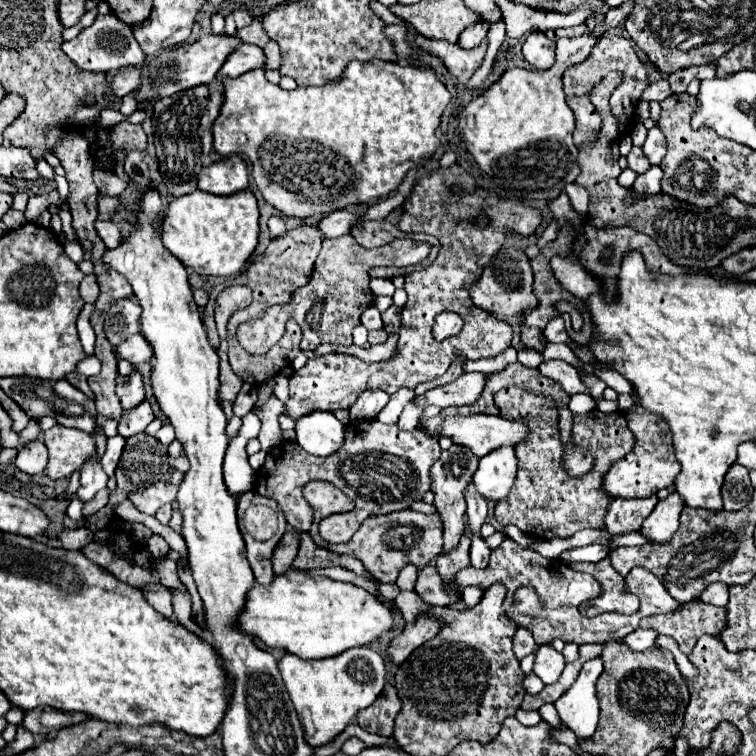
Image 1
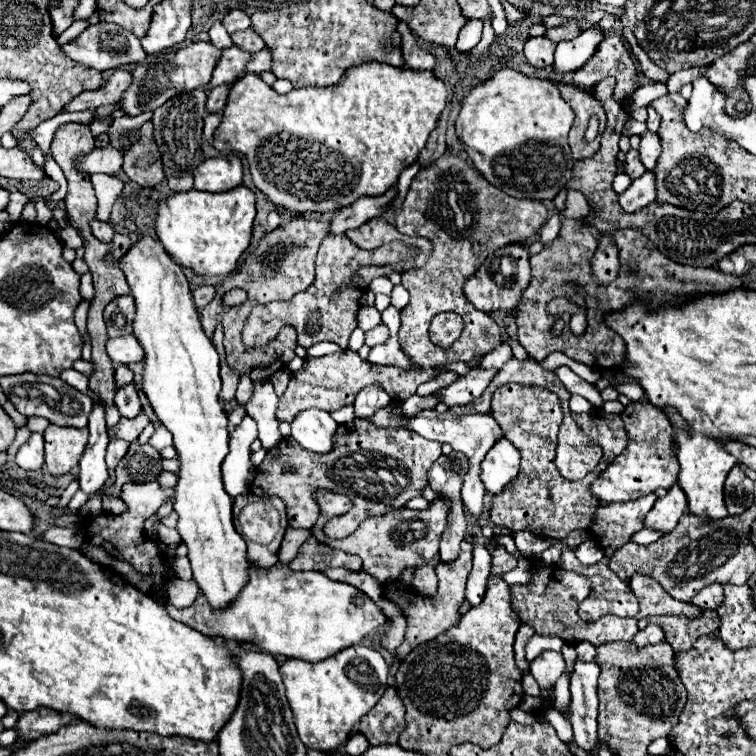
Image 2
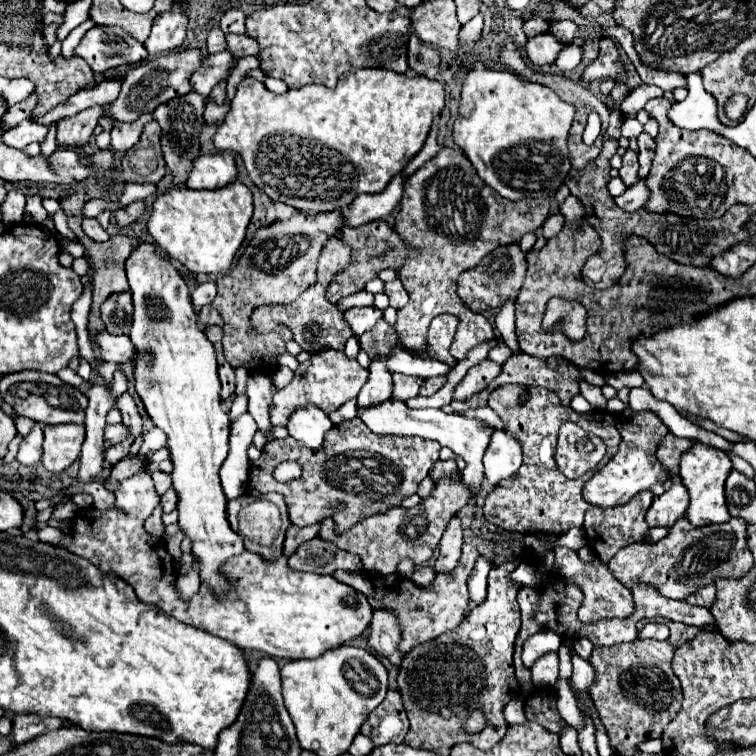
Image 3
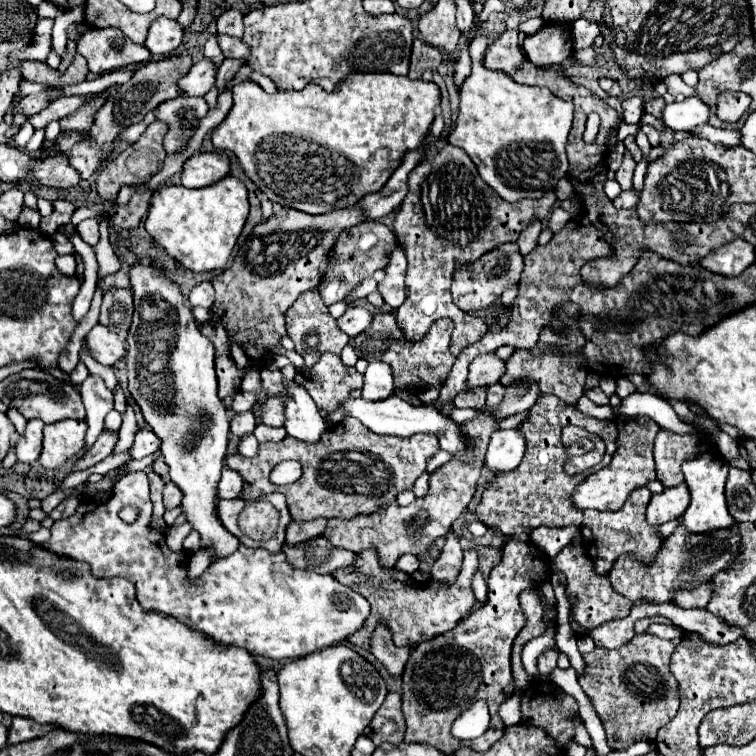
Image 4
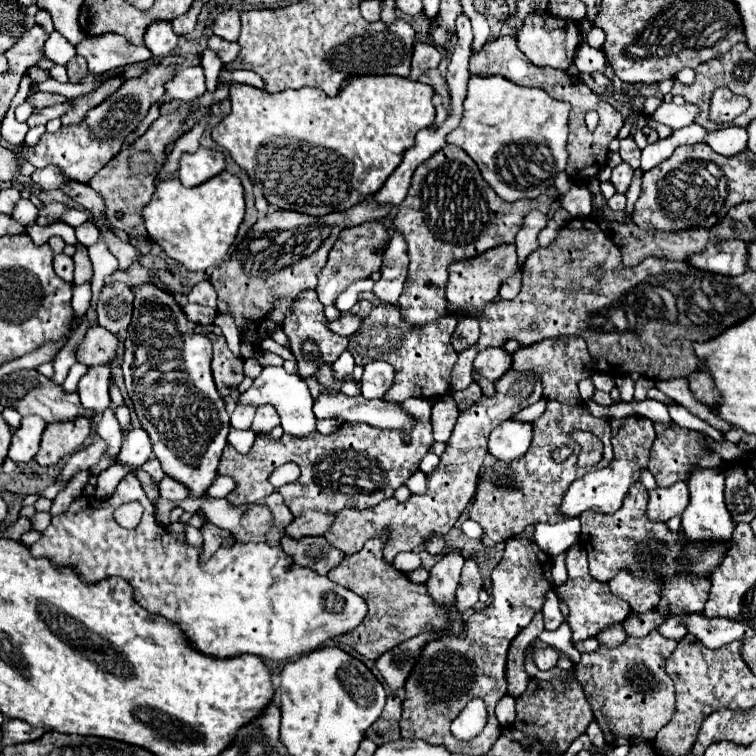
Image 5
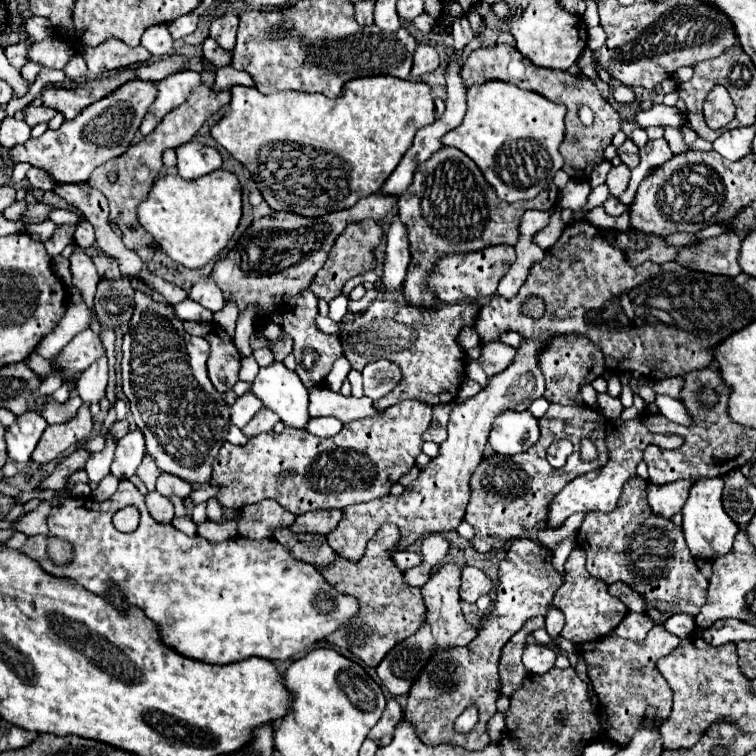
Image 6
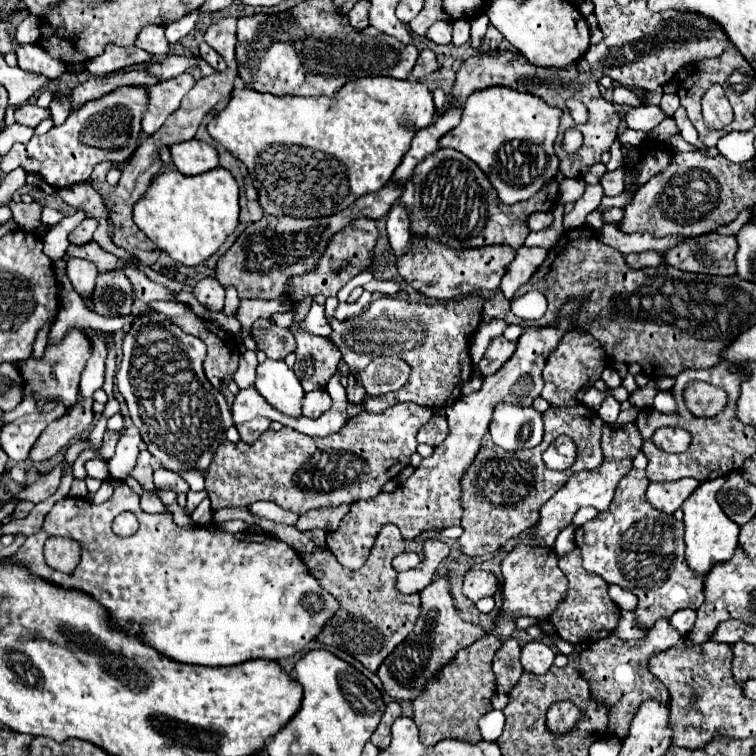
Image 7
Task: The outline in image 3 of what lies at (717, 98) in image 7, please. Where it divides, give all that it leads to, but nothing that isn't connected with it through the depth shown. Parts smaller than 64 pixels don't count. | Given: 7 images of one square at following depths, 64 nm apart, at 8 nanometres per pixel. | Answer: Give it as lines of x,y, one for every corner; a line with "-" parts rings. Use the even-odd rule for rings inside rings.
732,96
732,98
728,100
728,104
724,106
728,118
738,120
740,116
744,116
744,112
746,112
746,104
748,104
748,98
746,98
746,96

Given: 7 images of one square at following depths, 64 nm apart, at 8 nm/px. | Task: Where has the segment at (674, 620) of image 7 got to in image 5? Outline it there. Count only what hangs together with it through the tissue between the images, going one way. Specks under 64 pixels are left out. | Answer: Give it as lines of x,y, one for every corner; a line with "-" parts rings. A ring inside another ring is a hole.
668,618
662,626
658,626
656,628
662,636
666,636
666,638
672,638
672,640
680,640
680,638
684,638
684,634
686,634
686,628
680,624
680,620
676,620
676,618

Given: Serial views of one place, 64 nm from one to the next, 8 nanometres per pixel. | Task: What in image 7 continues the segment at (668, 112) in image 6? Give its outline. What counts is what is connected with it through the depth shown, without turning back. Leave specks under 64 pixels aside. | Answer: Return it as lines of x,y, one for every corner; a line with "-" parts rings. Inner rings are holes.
640,106
640,108
632,108
626,114
626,122
628,128
634,130
642,130
642,132
650,132
654,126
658,126
662,120
666,120
668,116
658,108
658,106

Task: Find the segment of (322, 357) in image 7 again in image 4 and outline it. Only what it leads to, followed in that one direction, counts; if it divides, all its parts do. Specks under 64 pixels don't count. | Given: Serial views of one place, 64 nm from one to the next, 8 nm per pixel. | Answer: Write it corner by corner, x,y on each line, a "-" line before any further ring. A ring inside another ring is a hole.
318,286
300,294
298,300
288,308
288,312
286,312
286,330
288,330
288,336
296,344
296,352
304,356
306,368
312,368
312,362
316,362
320,358
320,354
324,354
324,352
340,354
342,348
350,342
350,336
344,334
338,328
338,320
330,316
328,306
322,302

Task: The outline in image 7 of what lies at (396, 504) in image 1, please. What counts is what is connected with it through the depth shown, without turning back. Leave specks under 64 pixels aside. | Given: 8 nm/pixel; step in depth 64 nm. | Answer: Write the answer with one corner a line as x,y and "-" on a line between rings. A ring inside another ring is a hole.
400,402
392,408
386,408
380,414
364,412
364,416
354,416
346,422
346,426
326,438
314,438
300,434
292,428
282,428
280,432
268,430
264,432
256,442
252,444
232,444
224,440
220,448
216,450
216,456
208,468
206,476
206,492
212,500
212,508
248,508
250,504
258,500
272,500
280,508
306,514
312,508
328,508
328,506
340,506
340,504
354,504
358,500
370,500
382,492
382,486
396,478
410,462
410,456
416,452
418,430
432,418
432,410
412,404
412,402

